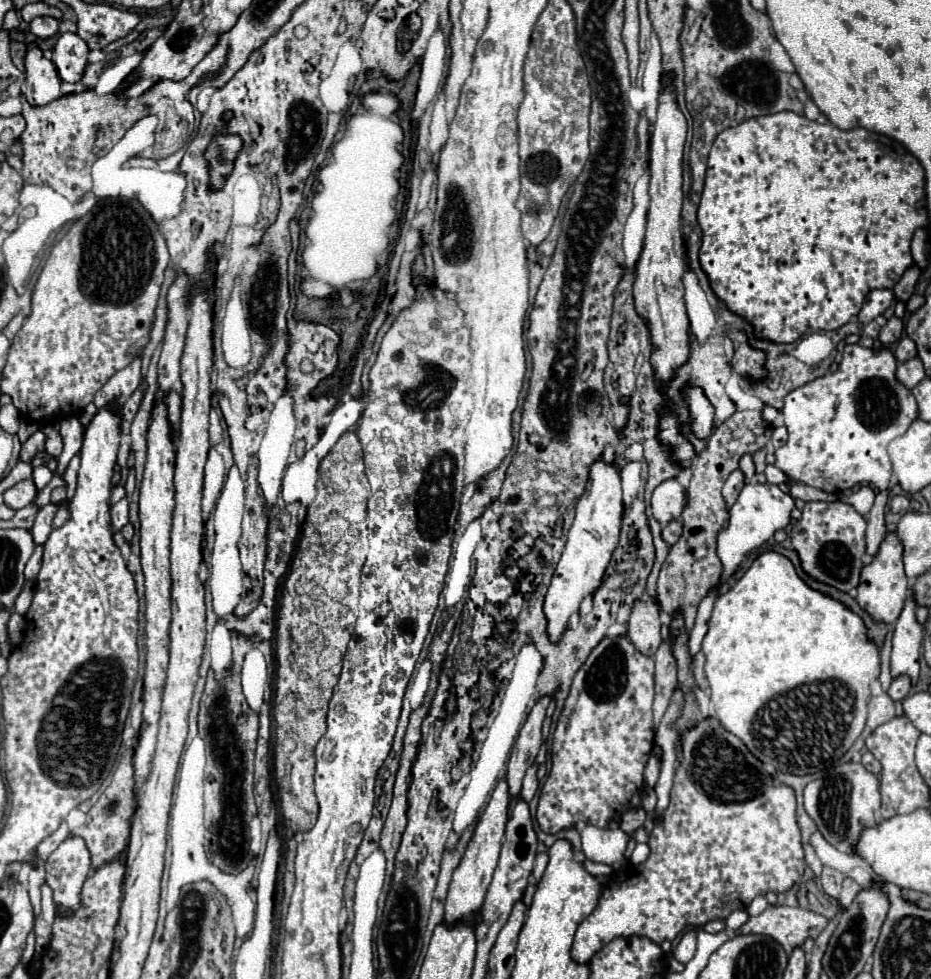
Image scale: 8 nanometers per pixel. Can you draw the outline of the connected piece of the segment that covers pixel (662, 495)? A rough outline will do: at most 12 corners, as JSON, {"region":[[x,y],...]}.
{"region":[[676,479],[652,493],[660,525],[680,519],[686,489]]}

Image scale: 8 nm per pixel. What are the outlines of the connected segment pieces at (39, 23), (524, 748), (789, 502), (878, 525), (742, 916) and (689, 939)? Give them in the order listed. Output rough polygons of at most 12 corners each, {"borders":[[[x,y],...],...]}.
{"borders":[[[36,17],[30,31],[40,37],[52,37],[58,31],[58,19]],[[548,695],[536,701],[512,747],[508,773],[512,797],[542,745]],[[748,483],[718,535],[722,581],[790,523],[794,499]],[[888,489],[876,493],[868,513],[866,553],[874,555],[886,535]],[[734,911],[726,919],[726,927],[736,931],[746,923],[746,911]],[[696,933],[682,937],[672,955],[690,961],[696,953]]]}

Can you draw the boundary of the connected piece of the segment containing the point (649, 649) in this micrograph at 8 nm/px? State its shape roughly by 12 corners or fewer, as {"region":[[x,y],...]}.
{"region":[[656,599],[634,603],[628,637],[644,655],[654,655],[660,637]]}

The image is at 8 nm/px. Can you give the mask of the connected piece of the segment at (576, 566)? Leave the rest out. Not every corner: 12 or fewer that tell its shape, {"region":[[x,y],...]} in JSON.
{"region":[[596,459],[546,593],[550,641],[618,545],[620,471]]}

